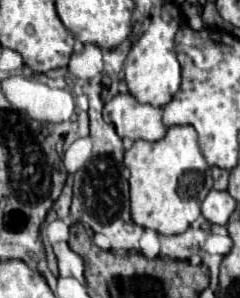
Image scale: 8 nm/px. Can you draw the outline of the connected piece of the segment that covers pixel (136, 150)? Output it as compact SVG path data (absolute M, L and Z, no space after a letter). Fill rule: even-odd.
M170 126L166 136L158 142L136 140L132 144L132 148L126 150L124 164L130 170L131 218L138 226L152 228L160 234L170 236L170 234L182 234L200 216L200 206L202 206L206 194L212 190L212 176L210 176L210 166L206 164L202 152L200 152L198 136L192 126Z

